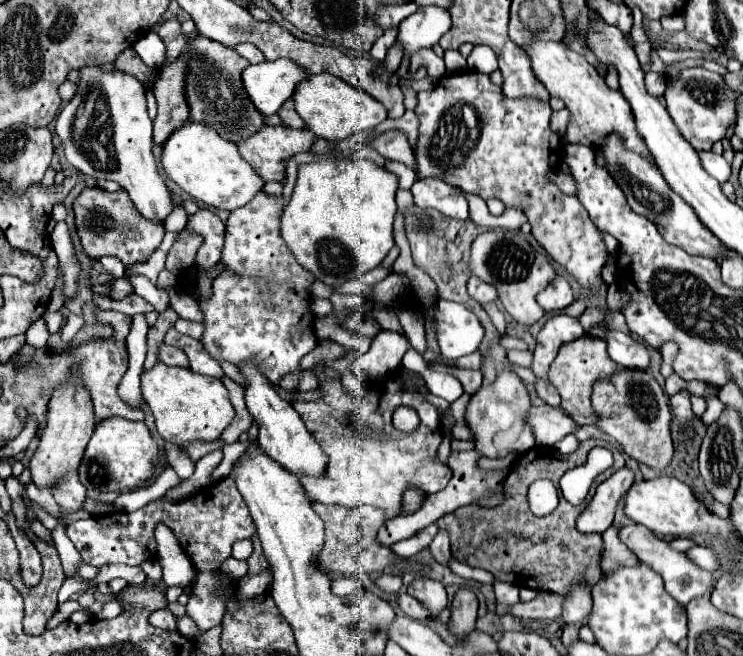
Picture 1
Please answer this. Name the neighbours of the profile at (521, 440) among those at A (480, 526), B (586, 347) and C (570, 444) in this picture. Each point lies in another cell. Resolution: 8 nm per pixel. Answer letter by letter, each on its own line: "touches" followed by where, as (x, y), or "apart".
A: touches (526, 450)
B: apart
C: apart

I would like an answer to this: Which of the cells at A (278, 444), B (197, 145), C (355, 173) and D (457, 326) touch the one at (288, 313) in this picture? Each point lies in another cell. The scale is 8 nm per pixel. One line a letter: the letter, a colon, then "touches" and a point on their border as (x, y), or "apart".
A: touches (258, 369)
B: touches (247, 202)
C: touches (289, 248)
D: apart

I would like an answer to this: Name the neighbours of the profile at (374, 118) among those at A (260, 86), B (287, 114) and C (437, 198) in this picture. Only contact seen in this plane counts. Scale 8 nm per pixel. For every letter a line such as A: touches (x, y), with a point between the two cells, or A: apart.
A: touches (298, 83)
B: touches (297, 112)
C: apart

